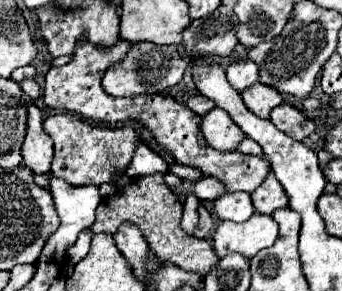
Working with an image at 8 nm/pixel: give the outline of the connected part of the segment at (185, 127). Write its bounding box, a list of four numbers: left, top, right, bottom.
[44,40,270,194]

